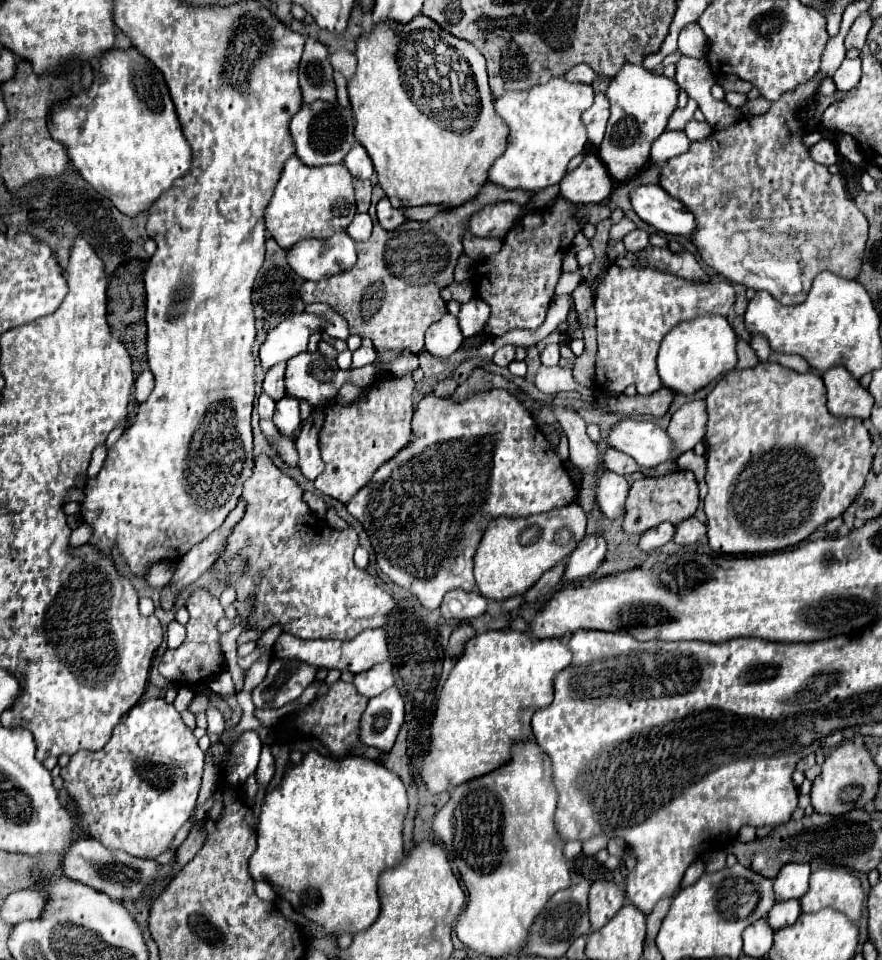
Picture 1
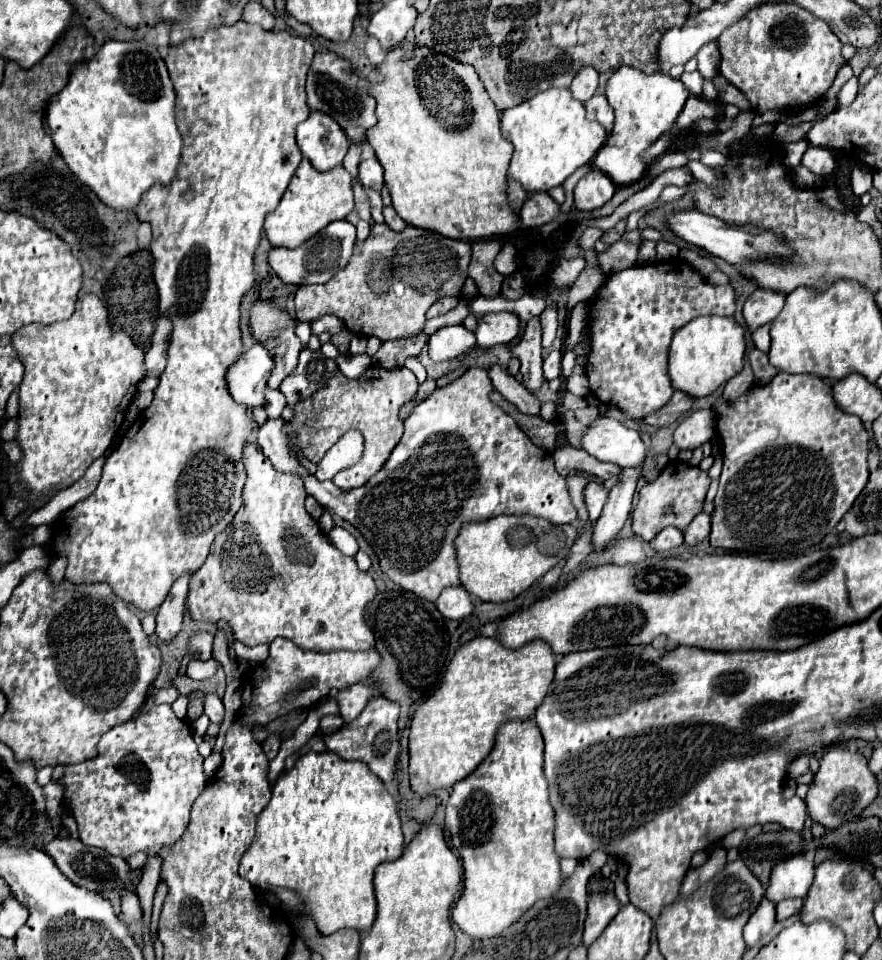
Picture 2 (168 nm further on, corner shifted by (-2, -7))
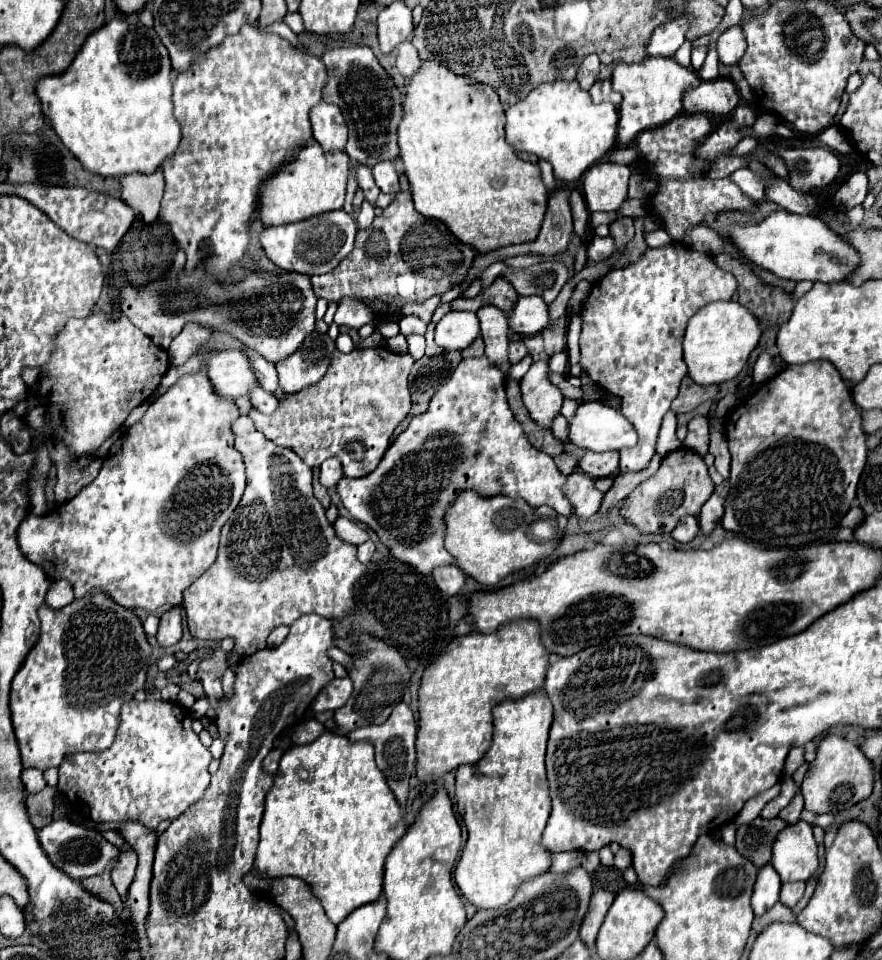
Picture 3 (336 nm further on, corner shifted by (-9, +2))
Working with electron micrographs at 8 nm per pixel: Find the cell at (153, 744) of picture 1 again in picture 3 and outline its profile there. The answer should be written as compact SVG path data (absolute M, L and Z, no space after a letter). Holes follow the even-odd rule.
M131 699L121 707L121 721L115 741L99 753L75 753L59 765L57 789L71 789L87 817L97 823L139 821L145 829L155 831L161 821L173 821L193 807L209 785L211 753L201 745L199 735L191 727L193 715L179 703L163 699Z

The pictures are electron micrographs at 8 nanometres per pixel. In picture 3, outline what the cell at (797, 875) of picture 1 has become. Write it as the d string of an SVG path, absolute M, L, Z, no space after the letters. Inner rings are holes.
M797 821L775 839L771 865L783 883L809 881L817 871L817 843L811 825Z

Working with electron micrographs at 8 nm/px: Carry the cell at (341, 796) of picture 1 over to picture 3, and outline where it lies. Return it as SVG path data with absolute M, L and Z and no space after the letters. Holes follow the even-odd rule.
M325 731L323 735L319 735L309 745L291 747L289 751L285 751L285 755L279 761L279 769L277 769L275 775L277 775L275 785L267 793L267 799L265 799L265 813L263 813L263 821L261 821L261 841L259 841L259 847L257 847L257 853L255 853L255 871L263 873L263 877L295 875L295 877L303 879L305 883L311 885L313 895L317 895L319 901L323 903L327 917L335 925L339 925L349 913L353 913L355 909L359 909L363 905L369 905L369 903L373 903L373 901L377 901L381 897L381 893L383 893L383 863L385 863L385 857L389 855L393 845L407 833L407 825L403 821L401 805L399 805L397 797L389 791L385 775L375 765L375 755L373 755L371 743L351 743L345 735L337 735L337 733L331 733L331 731Z

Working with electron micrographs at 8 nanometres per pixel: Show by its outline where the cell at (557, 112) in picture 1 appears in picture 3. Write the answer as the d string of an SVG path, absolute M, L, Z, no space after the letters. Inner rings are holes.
M553 81L553 83L543 83L535 87L523 101L509 105L507 111L507 141L517 149L525 153L533 153L539 159L551 163L553 175L561 183L573 183L583 177L583 173L599 161L603 155L607 155L617 139L617 107L611 107L611 103L595 105L591 101L591 95L579 87L579 83L573 81Z

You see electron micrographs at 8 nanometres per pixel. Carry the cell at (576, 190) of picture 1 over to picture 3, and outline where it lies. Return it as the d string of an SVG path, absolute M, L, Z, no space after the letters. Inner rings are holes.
M595 163L583 175L583 195L589 211L617 211L627 195L631 169L619 163Z

